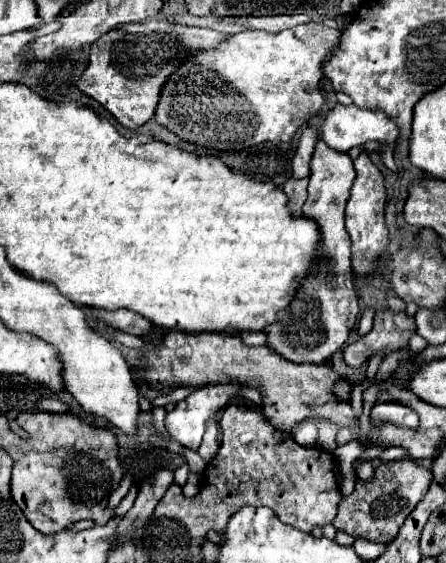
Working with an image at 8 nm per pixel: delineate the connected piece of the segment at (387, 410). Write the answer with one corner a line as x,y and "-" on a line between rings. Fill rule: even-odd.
384,401
384,403
376,403
372,407
372,425
380,425
380,423
394,423
400,427
410,427
410,429
418,429
418,413
414,413
414,409
406,409
406,405
398,405
396,401

